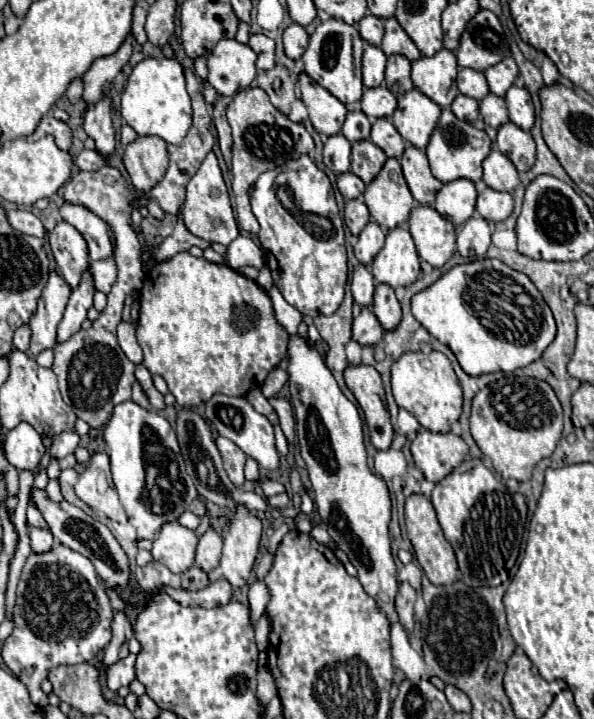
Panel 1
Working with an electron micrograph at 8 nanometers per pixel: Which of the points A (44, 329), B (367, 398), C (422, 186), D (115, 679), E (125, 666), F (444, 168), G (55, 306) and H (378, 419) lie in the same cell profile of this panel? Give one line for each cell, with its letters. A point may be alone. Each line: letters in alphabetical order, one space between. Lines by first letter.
A G
B H
C
D E
F

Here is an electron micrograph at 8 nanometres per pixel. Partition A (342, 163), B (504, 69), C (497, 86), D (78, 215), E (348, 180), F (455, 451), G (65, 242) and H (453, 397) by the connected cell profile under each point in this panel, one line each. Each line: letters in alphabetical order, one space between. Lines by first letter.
A
B C
D
E
F
G
H

